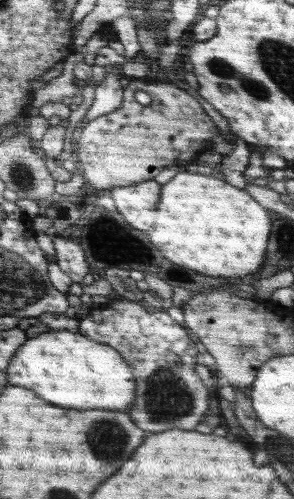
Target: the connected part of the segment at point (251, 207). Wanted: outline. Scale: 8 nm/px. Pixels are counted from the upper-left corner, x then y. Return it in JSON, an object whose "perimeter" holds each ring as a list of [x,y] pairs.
{"perimeter":[[[185,167],[183,171],[175,175],[175,177],[173,177],[169,183],[165,183],[165,185],[160,185],[153,179],[133,186],[115,187],[111,190],[111,197],[115,202],[118,211],[117,214],[121,214],[124,217],[124,220],[135,229],[145,231],[149,241],[151,241],[151,243],[161,251],[161,255],[167,257],[169,261],[173,261],[173,263],[177,263],[177,265],[183,265],[183,267],[189,267],[189,269],[195,269],[195,271],[199,271],[199,273],[203,273],[203,275],[209,275],[209,277],[225,277],[225,279],[237,279],[237,281],[239,281],[239,279],[243,279],[245,275],[257,273],[259,267],[263,265],[269,241],[269,233],[272,233],[271,218],[267,215],[267,209],[263,209],[250,194],[247,195],[245,191],[235,189],[233,185],[229,185],[229,183],[217,179],[217,177],[223,179],[221,175],[213,172],[195,169],[193,167]]]}

